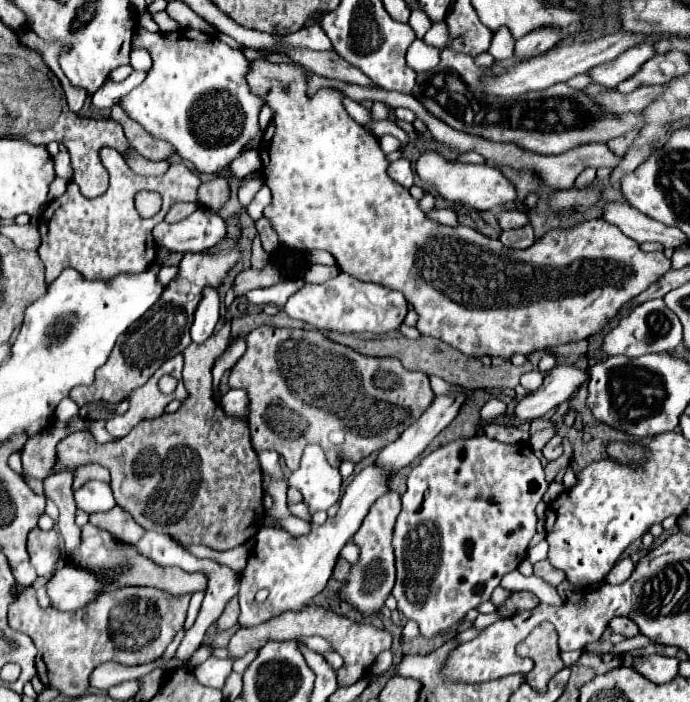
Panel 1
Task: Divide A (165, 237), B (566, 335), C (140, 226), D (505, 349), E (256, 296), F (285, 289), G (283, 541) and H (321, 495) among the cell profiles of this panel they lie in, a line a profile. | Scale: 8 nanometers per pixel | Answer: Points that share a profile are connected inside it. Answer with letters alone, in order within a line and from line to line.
A
B D
C
E F
G
H

